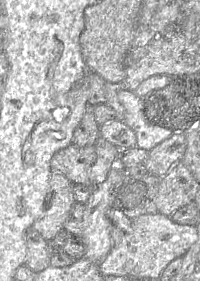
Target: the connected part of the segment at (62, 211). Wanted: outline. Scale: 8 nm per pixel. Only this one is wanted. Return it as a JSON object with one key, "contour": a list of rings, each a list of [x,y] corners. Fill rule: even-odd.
{"contour":[[[52,172],[49,181],[49,194],[43,215],[35,221],[32,229],[48,242],[61,230],[75,204],[74,184],[64,175]]]}

